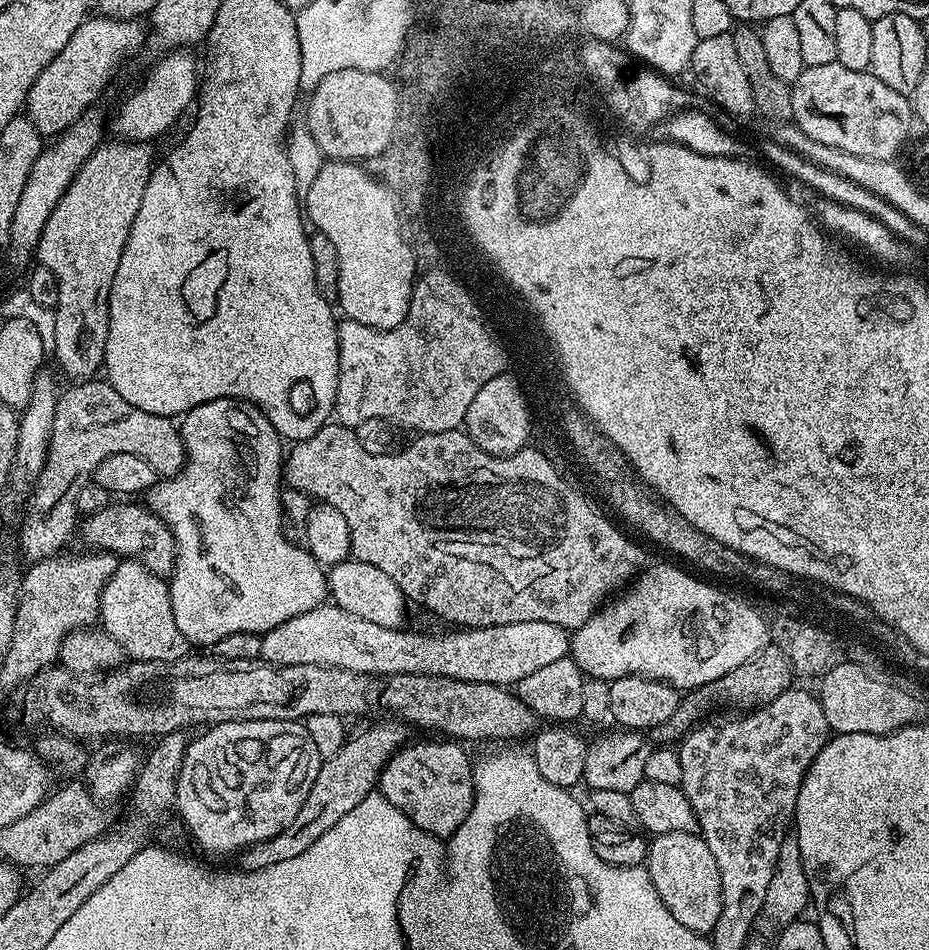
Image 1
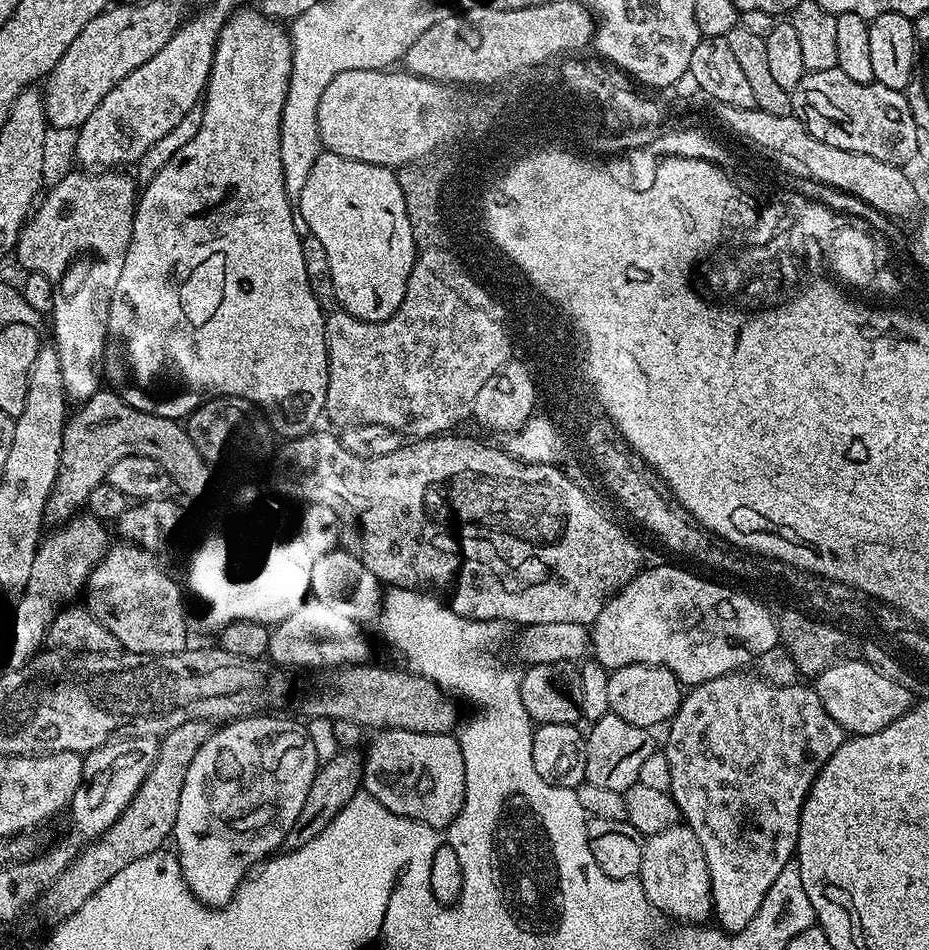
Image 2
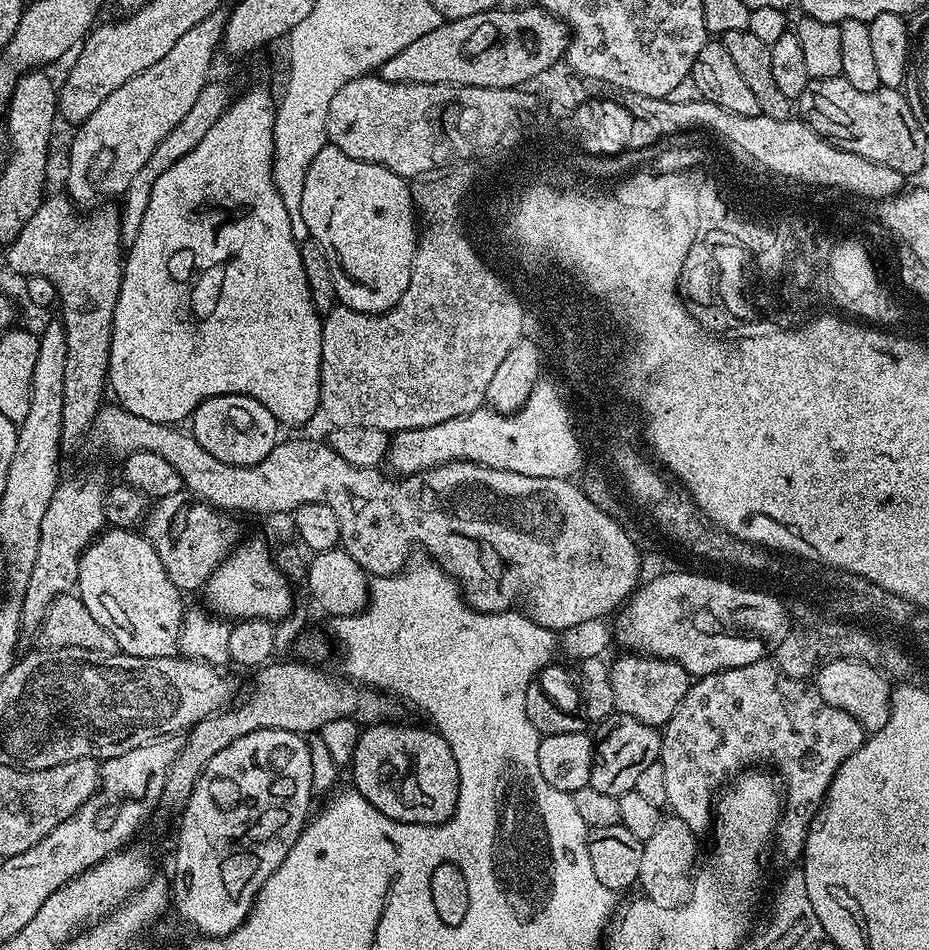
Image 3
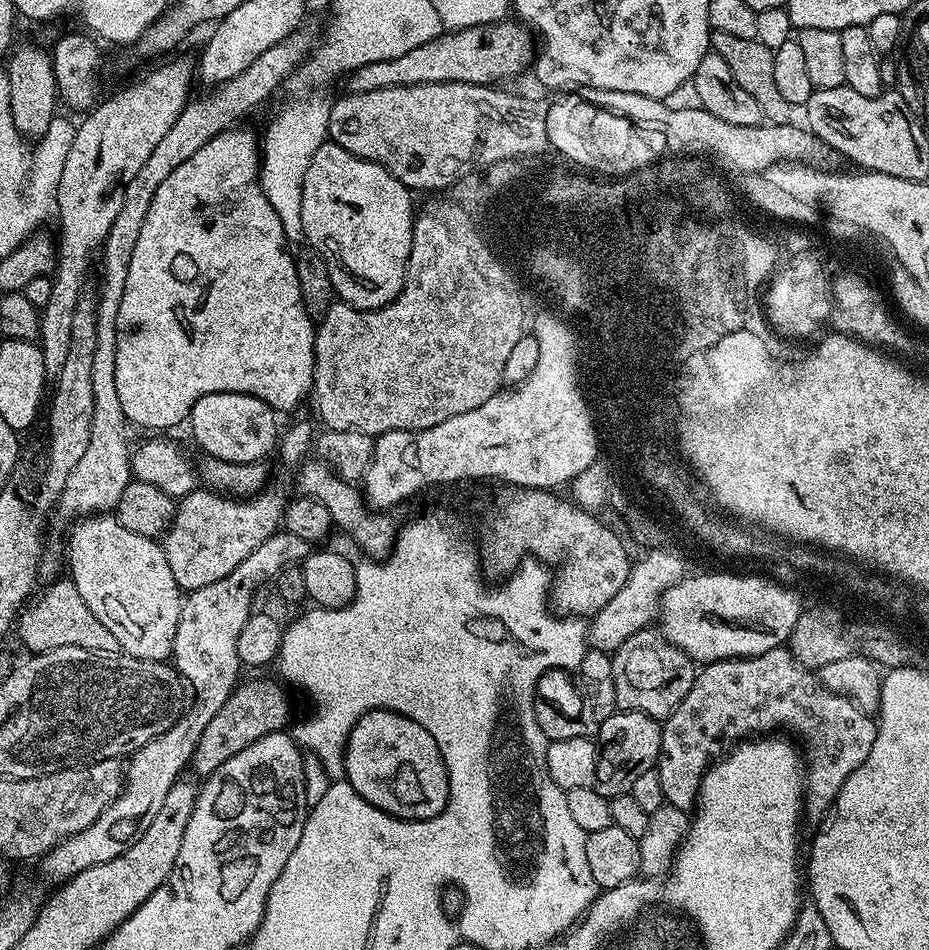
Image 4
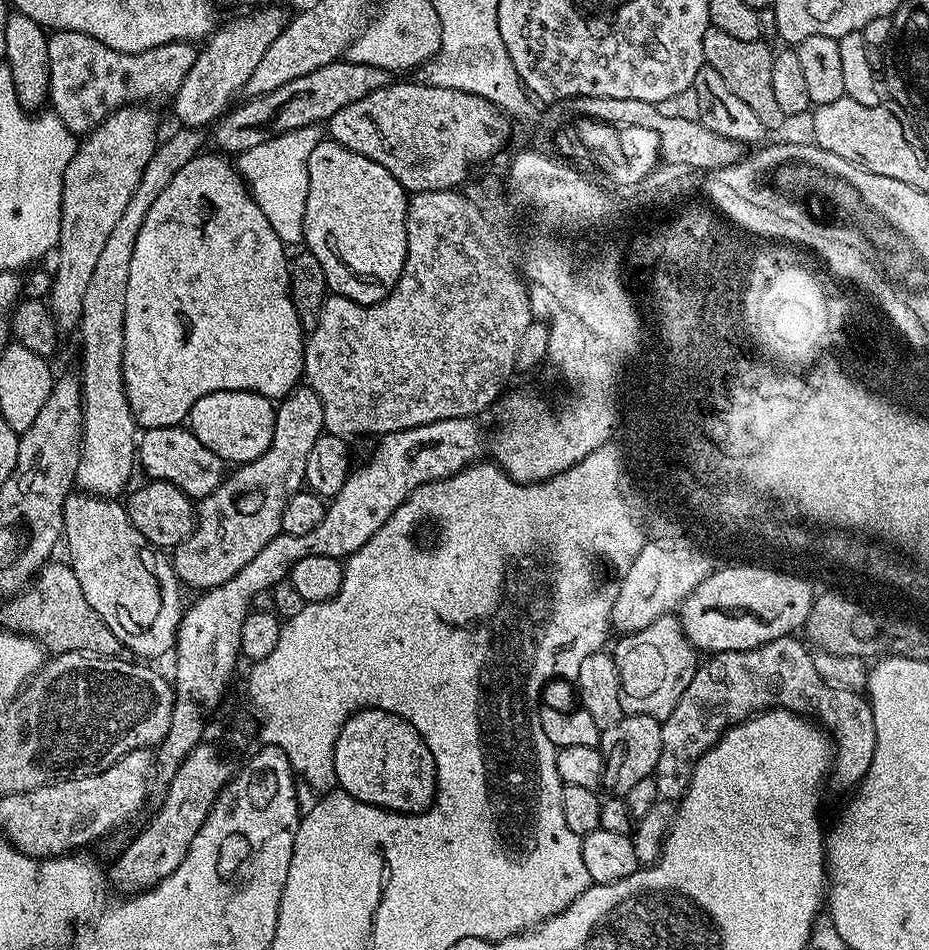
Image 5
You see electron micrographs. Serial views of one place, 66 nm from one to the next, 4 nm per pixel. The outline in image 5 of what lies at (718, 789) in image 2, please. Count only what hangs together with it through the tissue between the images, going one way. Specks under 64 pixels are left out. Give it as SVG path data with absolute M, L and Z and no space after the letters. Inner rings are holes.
M783 636L750 650L730 650L709 655L690 678L678 706L661 723L662 754L654 773L659 799L679 801L688 789L694 766L734 725L770 708L785 708L823 726L833 745L830 784L855 789L874 762L876 731L872 706L861 693L827 684L814 670L813 653L803 639Z

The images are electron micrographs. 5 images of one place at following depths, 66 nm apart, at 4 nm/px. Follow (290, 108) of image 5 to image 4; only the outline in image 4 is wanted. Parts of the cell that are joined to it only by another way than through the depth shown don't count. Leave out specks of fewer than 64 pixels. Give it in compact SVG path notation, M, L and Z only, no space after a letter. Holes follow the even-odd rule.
M512 18L497 20L495 24L479 24L473 28L448 30L438 38L386 62L370 62L347 77L348 92L369 92L394 86L415 84L445 84L453 80L463 84L499 85L500 80L516 76L534 60L534 36L525 25Z

